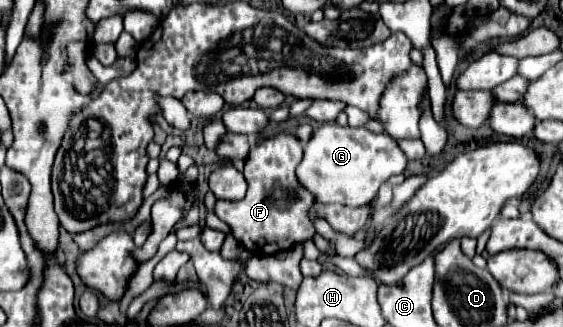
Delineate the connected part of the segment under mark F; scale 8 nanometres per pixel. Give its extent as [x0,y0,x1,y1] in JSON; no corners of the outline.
[216,134,316,254]

